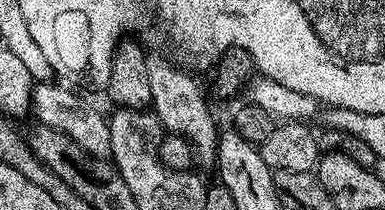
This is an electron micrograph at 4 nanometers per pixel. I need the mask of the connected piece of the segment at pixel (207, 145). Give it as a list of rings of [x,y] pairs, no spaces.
[[[155,64],[149,70],[149,88],[151,90],[150,107],[155,117],[162,122],[168,133],[183,136],[195,151],[196,161],[201,165],[214,165],[215,151],[219,149],[221,128],[215,125],[211,117],[211,108],[203,97],[203,88],[187,72],[174,68],[171,64]]]

